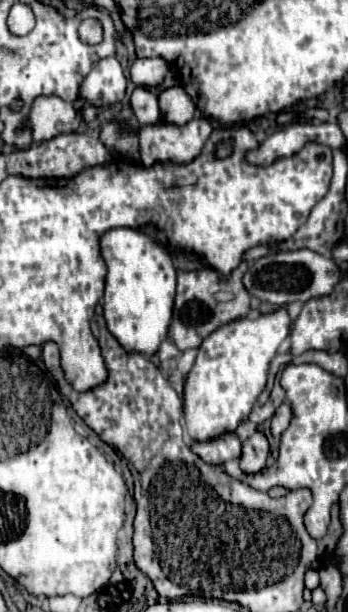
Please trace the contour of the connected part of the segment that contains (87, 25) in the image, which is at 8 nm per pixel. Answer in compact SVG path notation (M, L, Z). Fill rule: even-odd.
M85 18L79 26L79 38L89 44L99 44L103 40L103 26L95 18Z

